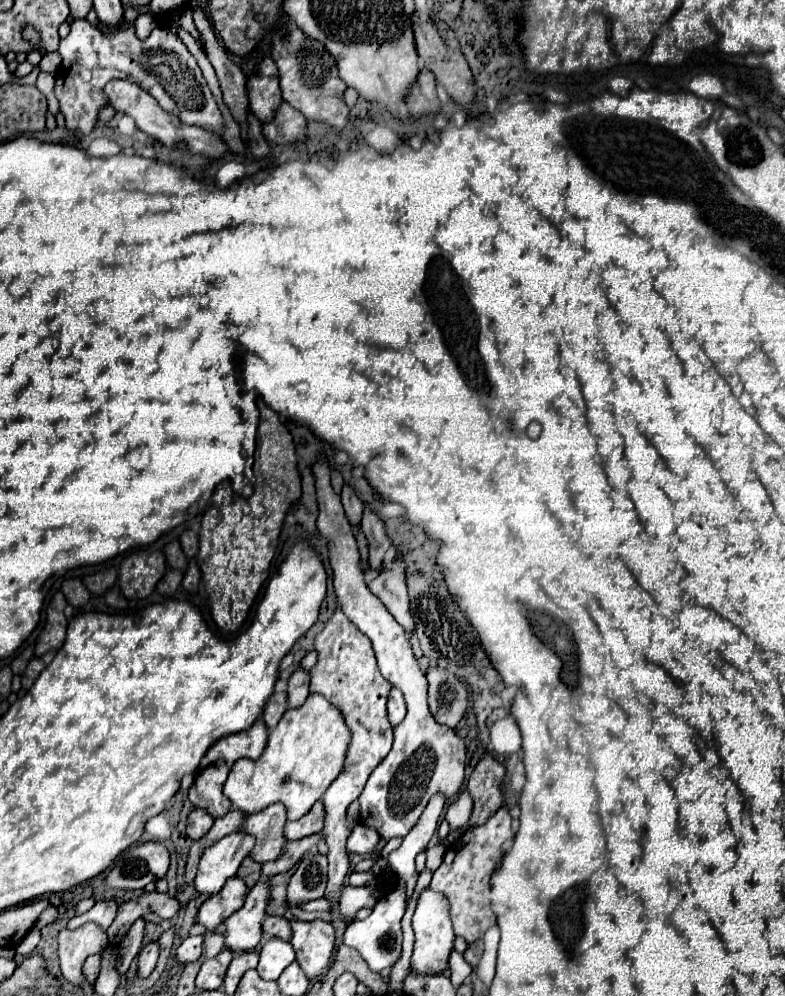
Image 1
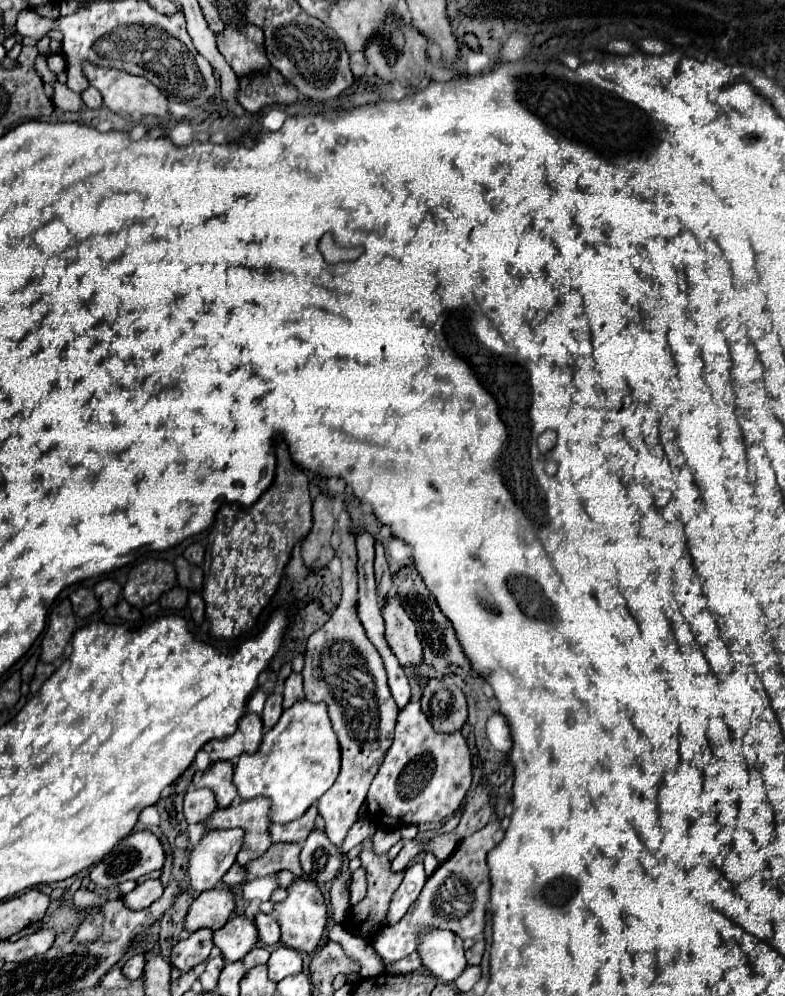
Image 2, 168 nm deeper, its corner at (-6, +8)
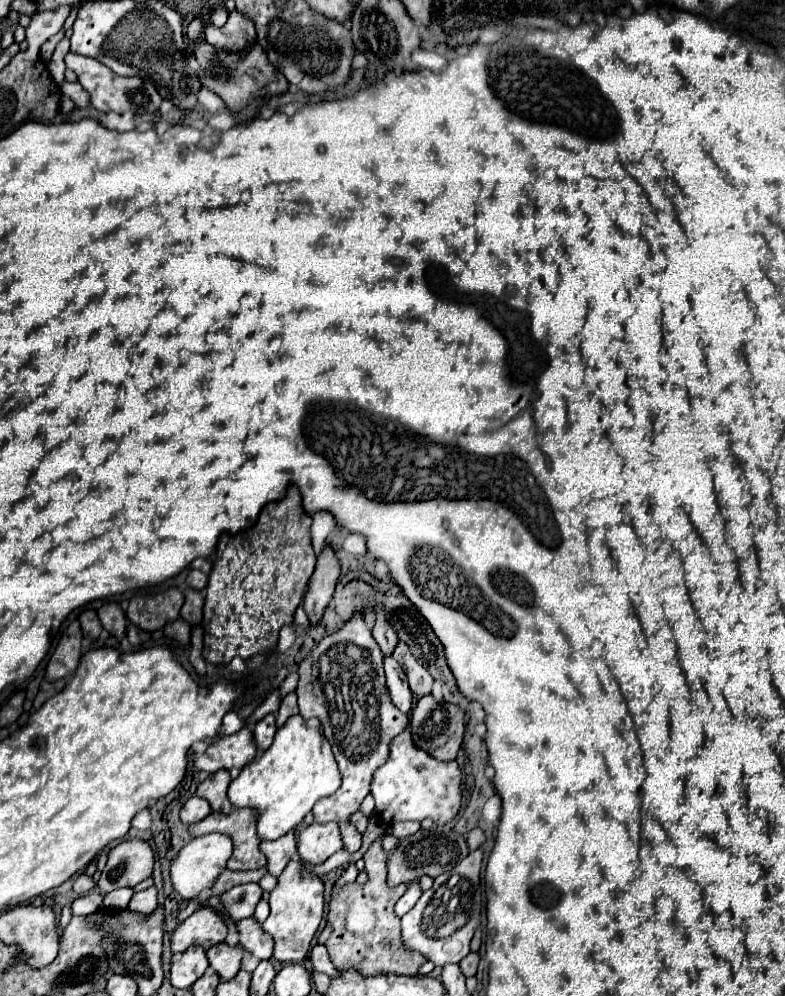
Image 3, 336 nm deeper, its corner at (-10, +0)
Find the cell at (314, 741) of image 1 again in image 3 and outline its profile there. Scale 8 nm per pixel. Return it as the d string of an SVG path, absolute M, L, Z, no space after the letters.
M300 714L278 728L272 746L250 764L246 764L228 788L228 798L234 806L258 810L258 836L276 840L302 824L320 798L332 796L340 788L340 772L334 760L330 742L322 736L318 718L302 718Z

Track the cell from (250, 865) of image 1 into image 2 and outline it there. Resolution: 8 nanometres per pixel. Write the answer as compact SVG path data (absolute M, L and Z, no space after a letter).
M234 864L230 868L230 872L226 872L220 880L220 886L234 886L234 884L242 884L246 880L246 870L240 864Z

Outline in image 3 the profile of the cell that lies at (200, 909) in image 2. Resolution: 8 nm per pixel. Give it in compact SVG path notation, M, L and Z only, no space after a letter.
M210 906L196 910L190 918L186 918L172 934L172 952L184 952L190 946L210 948L226 940L226 922L224 918Z

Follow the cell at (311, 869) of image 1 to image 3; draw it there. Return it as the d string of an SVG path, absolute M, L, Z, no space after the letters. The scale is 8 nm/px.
M312 824L312 826L300 826L298 832L298 858L306 864L324 864L334 852L342 850L342 838L338 824Z

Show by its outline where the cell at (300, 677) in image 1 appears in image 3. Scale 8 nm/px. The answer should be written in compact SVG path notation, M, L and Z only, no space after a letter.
M290 692L290 694L286 694L286 696L282 698L282 706L280 706L280 710L278 710L276 724L278 724L278 726L284 726L284 722L286 722L290 716L294 716L294 714L298 714L298 702L296 702L296 692Z

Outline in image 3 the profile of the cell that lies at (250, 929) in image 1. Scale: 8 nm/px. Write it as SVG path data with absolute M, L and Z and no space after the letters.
M226 942L214 946L208 950L208 960L210 960L210 966L214 968L216 974L220 974L222 980L230 980L242 966L242 948L236 946L230 946Z

